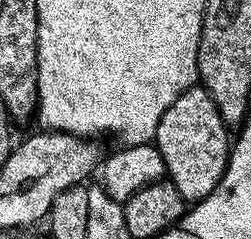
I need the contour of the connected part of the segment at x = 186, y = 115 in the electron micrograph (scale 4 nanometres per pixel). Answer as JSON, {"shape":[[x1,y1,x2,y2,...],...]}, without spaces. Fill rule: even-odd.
{"shape":[[197,84,182,92,182,96,178,96,178,100,166,108,156,129,154,145,160,150,164,161,167,181,182,192,185,203,195,204,210,196,210,192,214,192,222,180,228,166,230,130,224,125,210,92]]}

